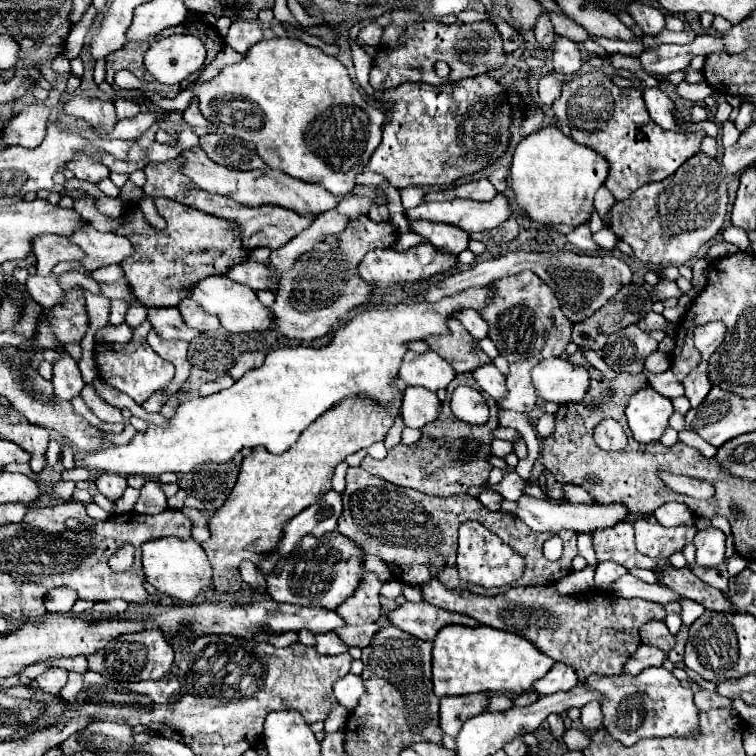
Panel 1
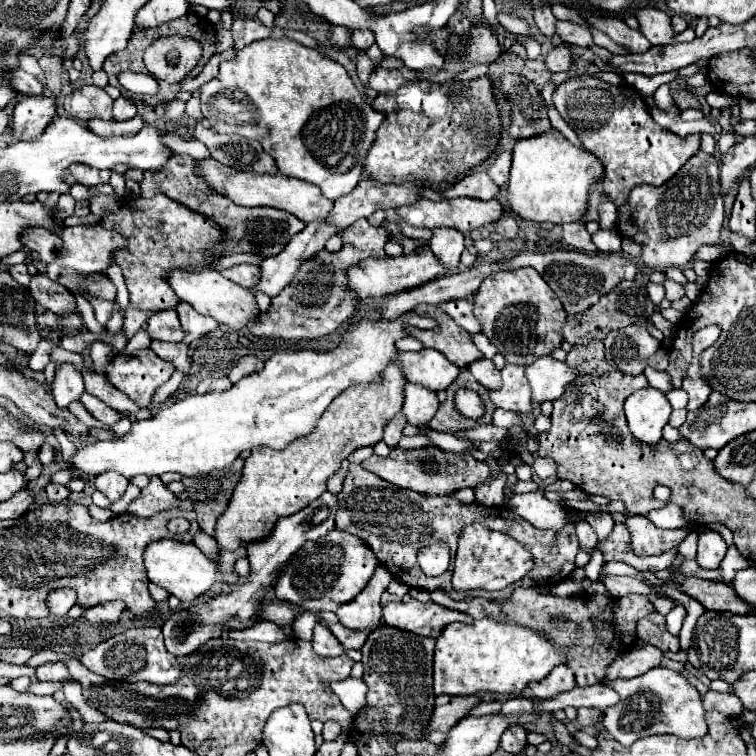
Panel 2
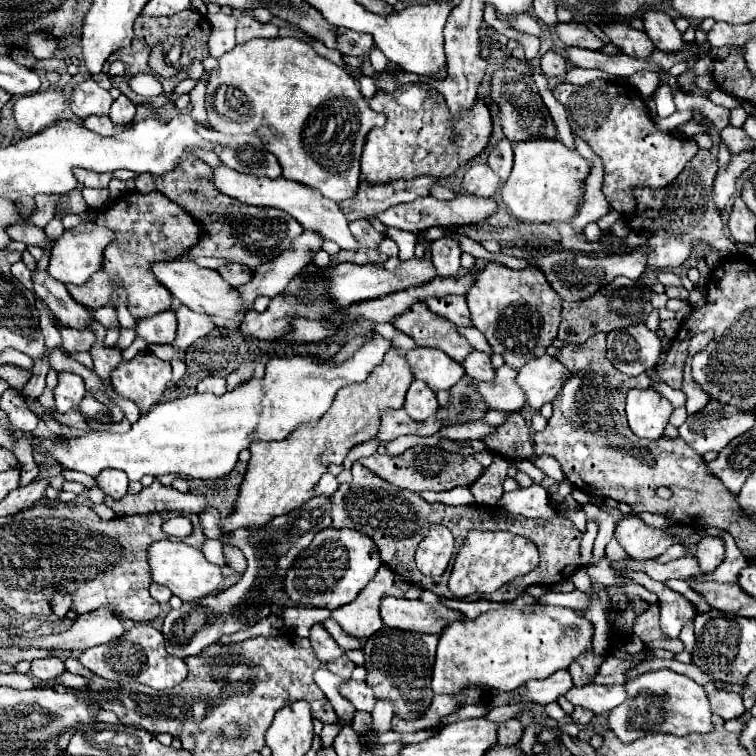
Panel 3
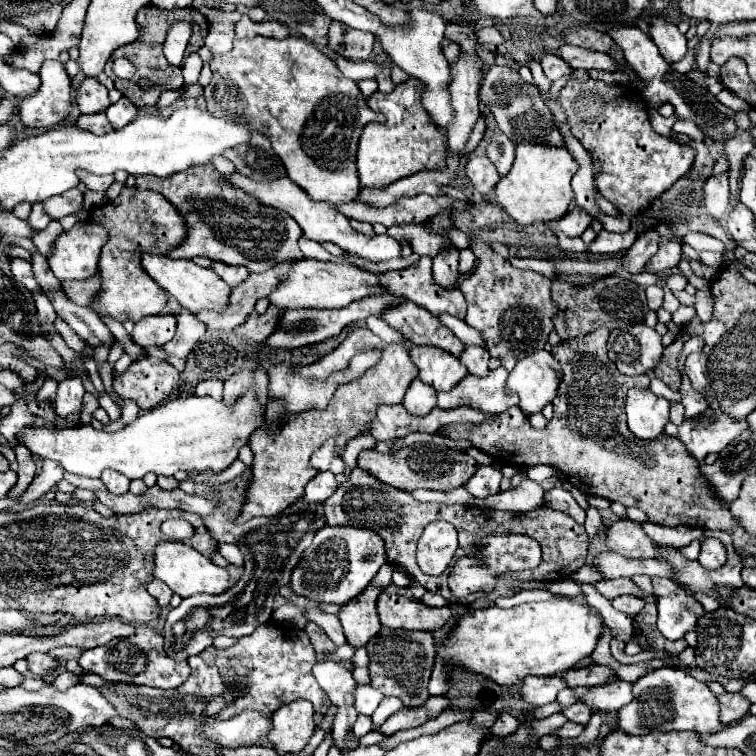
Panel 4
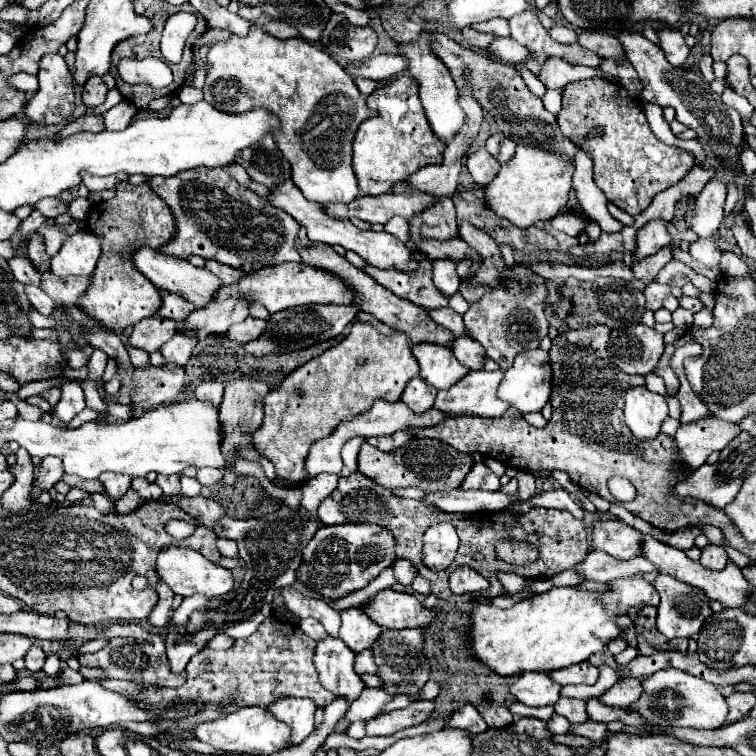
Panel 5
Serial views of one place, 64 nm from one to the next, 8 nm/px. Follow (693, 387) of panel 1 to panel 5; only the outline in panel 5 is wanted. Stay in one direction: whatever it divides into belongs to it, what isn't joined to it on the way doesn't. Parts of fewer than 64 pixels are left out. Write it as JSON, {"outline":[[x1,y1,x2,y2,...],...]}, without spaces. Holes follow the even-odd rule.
{"outline":[[688,380,680,382,680,390,678,390,676,398,678,398,680,404,682,404,682,418,680,418,682,424,708,416,708,408,706,408,706,404,692,392]]}

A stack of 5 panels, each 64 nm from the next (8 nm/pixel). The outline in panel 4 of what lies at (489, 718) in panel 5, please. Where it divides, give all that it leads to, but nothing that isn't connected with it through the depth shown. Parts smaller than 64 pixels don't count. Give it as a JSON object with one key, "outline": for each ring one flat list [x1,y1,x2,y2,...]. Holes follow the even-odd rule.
{"outline":[[504,712,504,714,500,714,500,720,496,720,496,724,492,726,492,732,494,732,494,736,508,738,518,730,518,726,520,726,520,722,512,714]]}

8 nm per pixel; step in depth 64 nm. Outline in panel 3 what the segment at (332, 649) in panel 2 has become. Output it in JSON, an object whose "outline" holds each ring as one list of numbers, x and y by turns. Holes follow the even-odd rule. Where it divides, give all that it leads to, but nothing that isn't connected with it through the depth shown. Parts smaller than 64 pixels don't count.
{"outline":[[314,624,310,630,310,642,314,648,314,654,322,660,328,662,332,658,338,658,344,654,344,650,332,640,332,636,326,632,326,628,322,624]]}

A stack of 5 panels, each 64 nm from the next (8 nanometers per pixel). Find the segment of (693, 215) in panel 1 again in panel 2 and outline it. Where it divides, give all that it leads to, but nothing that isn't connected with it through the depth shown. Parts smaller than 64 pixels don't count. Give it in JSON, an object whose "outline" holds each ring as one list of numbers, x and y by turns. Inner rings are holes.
{"outline":[[694,154,668,182,662,186,636,186,628,204,618,208,616,230,620,236,642,246,640,258,654,270,668,266,686,266,696,250,704,244,722,244,720,228,724,222,724,194,720,188,720,162,716,156]]}

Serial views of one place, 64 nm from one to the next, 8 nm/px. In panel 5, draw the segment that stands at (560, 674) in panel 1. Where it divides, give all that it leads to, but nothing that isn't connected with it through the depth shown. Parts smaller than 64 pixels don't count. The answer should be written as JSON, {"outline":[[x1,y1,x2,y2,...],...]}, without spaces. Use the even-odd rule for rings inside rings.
{"outline":[[524,672,520,674,520,680,510,686,510,694,526,706,548,706,556,704,556,700,560,698,560,688,562,686,550,680,548,674]]}

